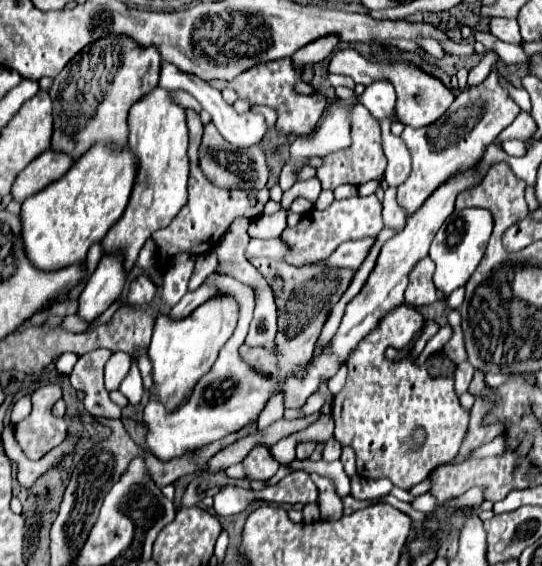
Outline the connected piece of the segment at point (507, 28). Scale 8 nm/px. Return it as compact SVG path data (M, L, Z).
M504 17L492 19L490 21L490 33L494 37L498 37L500 41L506 41L506 43L514 43L514 45L522 43L520 27L518 27L516 19L504 19Z

